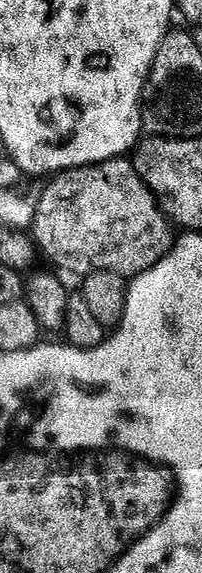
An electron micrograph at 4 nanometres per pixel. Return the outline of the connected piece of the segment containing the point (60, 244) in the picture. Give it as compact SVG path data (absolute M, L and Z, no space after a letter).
M115 159L113 161L105 161L99 165L89 165L83 169L69 169L67 173L57 174L51 181L54 182L43 191L42 198L37 198L36 201L35 217L32 224L32 240L40 250L41 256L43 253L55 265L51 265L55 270L61 271L63 274L80 273L79 275L87 275L92 272L114 272L125 279L133 279L138 274L148 271L156 263L160 263L160 259L167 257L171 249L173 249L176 240L175 226L170 218L167 217L166 212L158 206L158 200L154 198L154 192L146 186L144 179L140 179L133 160Z

